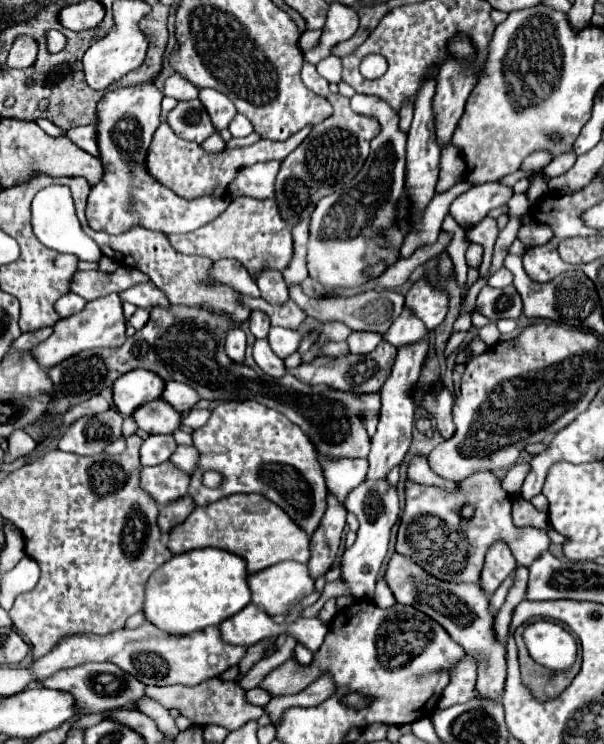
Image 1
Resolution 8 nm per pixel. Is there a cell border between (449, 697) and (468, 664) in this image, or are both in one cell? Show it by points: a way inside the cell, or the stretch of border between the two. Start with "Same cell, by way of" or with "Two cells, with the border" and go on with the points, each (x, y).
Same cell, by way of (459, 679)

